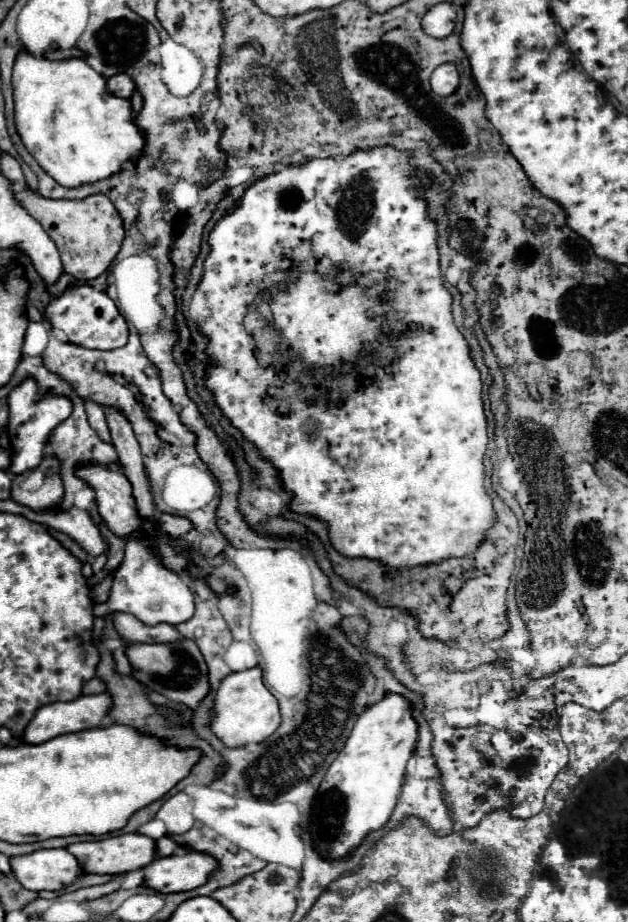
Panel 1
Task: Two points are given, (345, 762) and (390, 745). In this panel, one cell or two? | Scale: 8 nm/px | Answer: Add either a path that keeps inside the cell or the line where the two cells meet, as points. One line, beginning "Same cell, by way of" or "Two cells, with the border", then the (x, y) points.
Same cell, by way of (354, 762)

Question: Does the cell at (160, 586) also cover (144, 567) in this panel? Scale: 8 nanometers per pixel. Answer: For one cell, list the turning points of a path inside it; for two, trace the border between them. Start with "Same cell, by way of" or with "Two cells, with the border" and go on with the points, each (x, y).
Same cell, by way of (150, 577)

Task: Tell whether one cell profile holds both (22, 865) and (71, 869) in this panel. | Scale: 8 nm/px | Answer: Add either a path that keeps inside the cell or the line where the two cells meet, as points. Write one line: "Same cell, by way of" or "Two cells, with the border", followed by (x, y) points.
Same cell, by way of (69, 875)

